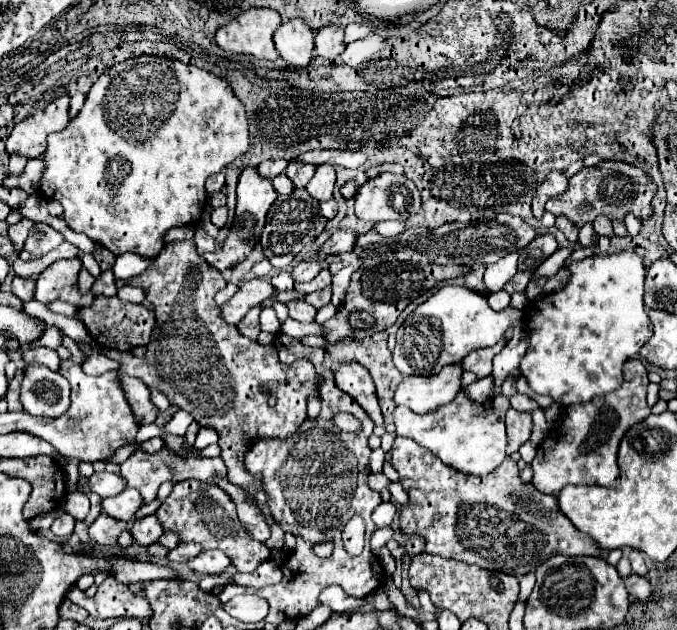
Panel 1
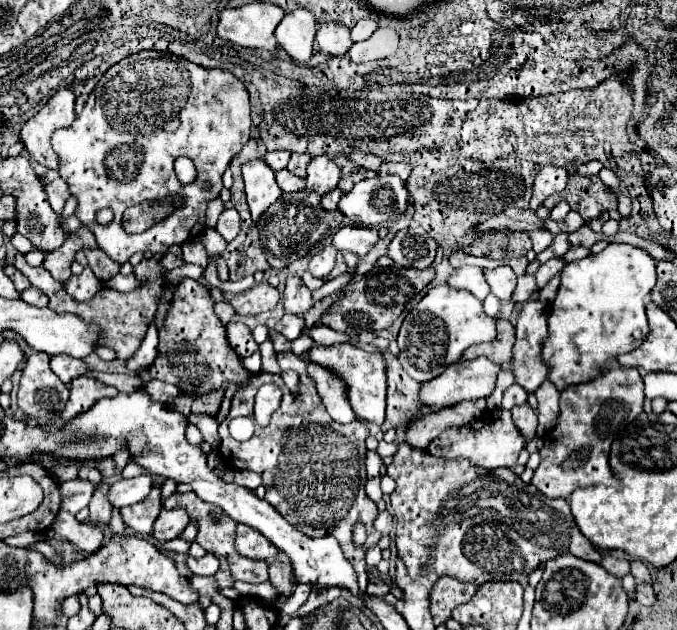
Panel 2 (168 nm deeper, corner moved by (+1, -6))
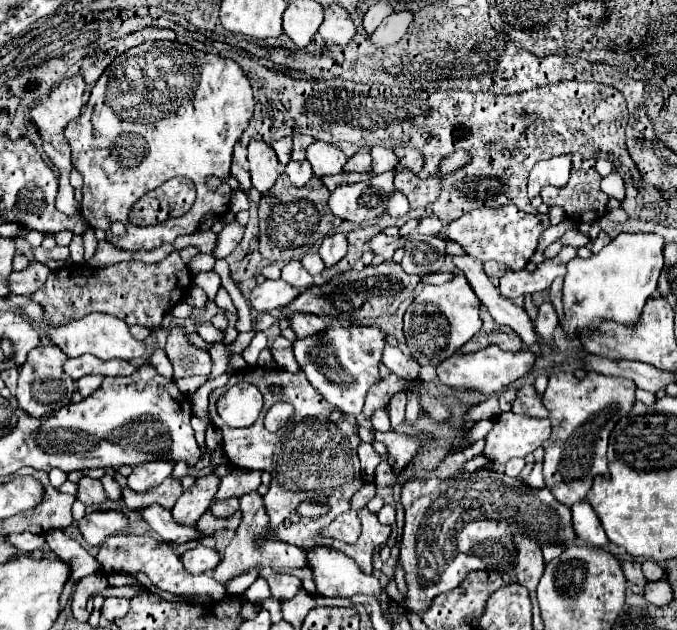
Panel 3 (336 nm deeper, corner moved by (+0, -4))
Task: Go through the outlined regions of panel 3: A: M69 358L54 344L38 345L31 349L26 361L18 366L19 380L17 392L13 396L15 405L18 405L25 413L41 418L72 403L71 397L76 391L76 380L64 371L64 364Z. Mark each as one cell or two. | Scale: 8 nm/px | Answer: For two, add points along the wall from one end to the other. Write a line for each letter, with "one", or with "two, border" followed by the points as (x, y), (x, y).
A: one

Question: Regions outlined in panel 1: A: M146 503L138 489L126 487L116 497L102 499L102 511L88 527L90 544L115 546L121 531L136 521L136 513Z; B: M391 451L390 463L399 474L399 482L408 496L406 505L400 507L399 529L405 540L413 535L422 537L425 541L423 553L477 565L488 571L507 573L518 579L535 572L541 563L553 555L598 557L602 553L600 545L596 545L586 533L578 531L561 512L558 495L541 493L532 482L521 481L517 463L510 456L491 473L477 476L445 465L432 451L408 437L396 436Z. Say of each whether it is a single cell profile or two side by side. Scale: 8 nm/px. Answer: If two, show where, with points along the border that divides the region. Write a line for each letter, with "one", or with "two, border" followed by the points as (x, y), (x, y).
A: two, border (102, 510), (115, 518), (123, 520), (128, 525)
B: one

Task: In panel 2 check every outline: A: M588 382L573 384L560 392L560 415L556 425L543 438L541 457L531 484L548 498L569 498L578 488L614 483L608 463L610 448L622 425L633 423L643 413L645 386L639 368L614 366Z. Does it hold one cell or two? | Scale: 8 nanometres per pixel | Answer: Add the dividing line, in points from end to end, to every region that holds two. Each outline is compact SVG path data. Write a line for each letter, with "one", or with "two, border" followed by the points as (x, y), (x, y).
A: one

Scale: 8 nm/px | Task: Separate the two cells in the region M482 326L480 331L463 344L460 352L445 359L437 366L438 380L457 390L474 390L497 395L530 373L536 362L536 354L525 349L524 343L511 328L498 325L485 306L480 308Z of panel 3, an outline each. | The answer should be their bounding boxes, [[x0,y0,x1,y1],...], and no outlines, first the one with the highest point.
[[460,306,525,354],[437,345,536,395]]

